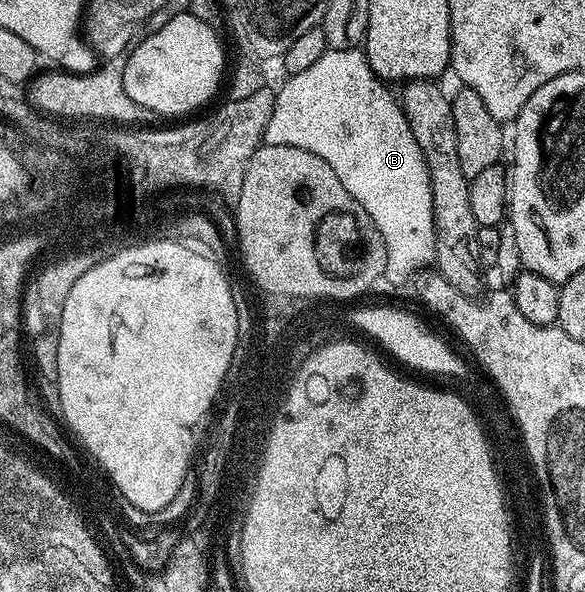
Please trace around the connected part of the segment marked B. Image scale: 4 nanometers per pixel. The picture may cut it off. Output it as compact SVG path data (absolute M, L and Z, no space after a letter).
M359 47L328 49L311 67L290 74L286 79L288 81L278 86L275 94L275 106L263 131L263 141L268 145L301 147L325 159L325 163L337 171L337 177L347 181L347 189L351 189L353 199L357 199L357 203L365 207L369 219L373 219L387 252L387 273L410 278L435 255L433 199L427 164L417 147L417 139L413 139L413 131L396 94L387 90L390 88L369 67L366 52Z

